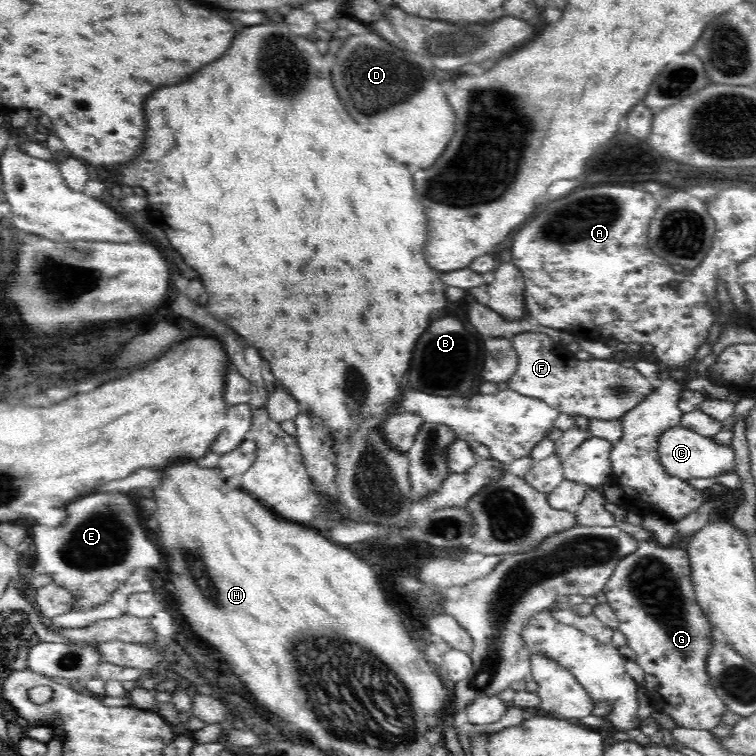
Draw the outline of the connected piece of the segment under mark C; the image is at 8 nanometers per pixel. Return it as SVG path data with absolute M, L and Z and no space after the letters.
M682 425L669 428L665 433L662 433L657 449L666 474L677 476L682 480L708 478L719 474L728 474L735 470L736 454L730 444L728 446L718 444L712 437L702 436Z

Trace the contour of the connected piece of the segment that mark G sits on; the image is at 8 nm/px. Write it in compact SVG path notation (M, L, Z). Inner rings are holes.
M639 541L636 552L621 558L606 582L603 592L607 603L618 617L618 630L627 638L628 648L636 653L635 660L644 671L643 689L655 710L669 713L677 727L712 730L723 725L728 708L710 684L706 660L712 644L713 628L708 616L697 603L692 586L689 554L683 543L663 547L654 541Z

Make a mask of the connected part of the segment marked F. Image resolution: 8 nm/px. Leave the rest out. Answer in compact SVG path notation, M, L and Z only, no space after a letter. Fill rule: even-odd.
M522 332L513 335L511 340L518 356L518 366L516 372L506 381L507 386L524 396L543 400L564 414L580 415L596 420L620 419L625 412L640 404L656 388L634 367L621 366L620 362L612 359L578 360L572 352L552 341L552 338L543 332Z

